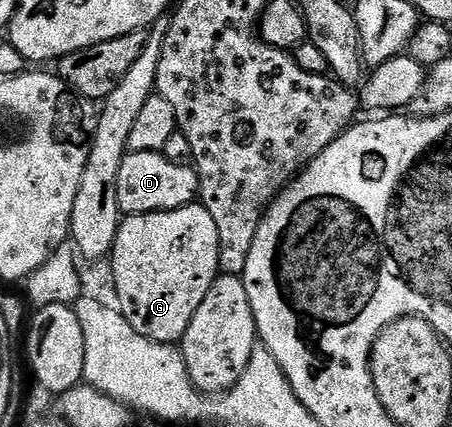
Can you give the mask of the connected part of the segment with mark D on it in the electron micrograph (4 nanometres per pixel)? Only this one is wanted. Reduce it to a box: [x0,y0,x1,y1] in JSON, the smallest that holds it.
[117,152,199,217]

